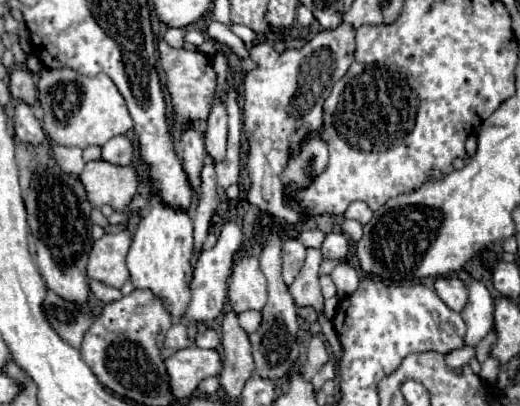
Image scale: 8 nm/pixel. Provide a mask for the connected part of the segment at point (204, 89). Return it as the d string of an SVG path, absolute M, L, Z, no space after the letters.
M159 40L159 60L161 66L165 70L167 76L167 88L171 92L171 100L177 112L177 120L181 124L187 122L203 122L209 118L211 106L213 106L213 96L215 96L215 88L217 88L217 74L213 70L211 58L201 54L199 50L185 50L185 48L171 48L169 44L165 44L165 40Z

